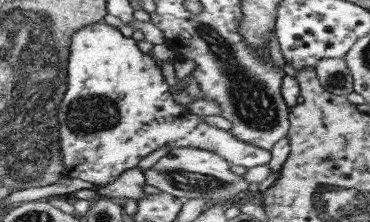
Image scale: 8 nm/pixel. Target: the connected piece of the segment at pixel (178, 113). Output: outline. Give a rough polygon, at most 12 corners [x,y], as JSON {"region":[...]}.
{"region":[[118,28],[73,36],[64,175],[113,183],[159,147],[269,150],[177,104]]}

